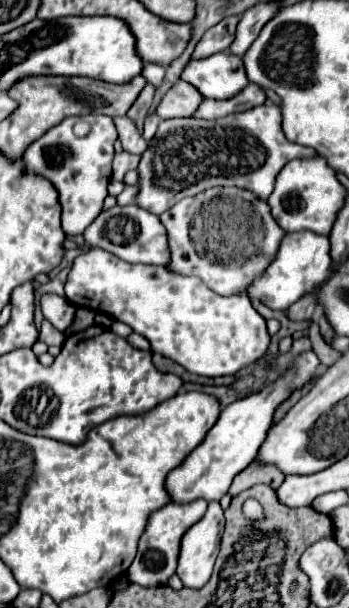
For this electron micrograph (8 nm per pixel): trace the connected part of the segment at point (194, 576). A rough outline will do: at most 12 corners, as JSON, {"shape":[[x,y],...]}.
{"shape":[[210,502],[186,530],[178,568],[186,588],[210,576],[224,530],[224,511]]}

